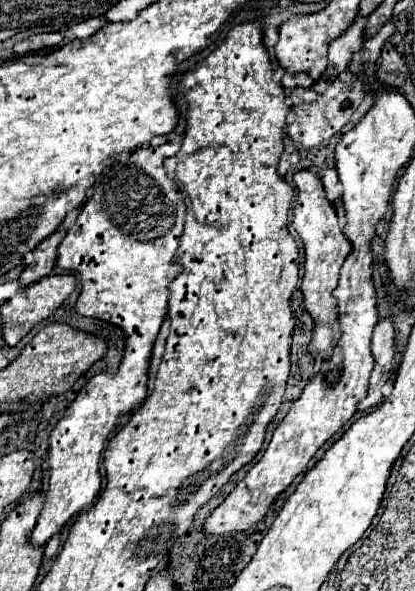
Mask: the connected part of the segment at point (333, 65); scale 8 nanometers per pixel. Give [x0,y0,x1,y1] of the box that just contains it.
[322,16,364,82]

